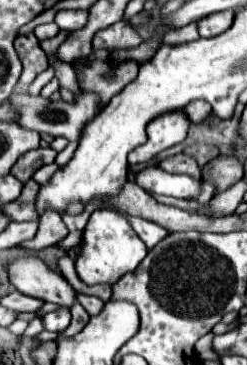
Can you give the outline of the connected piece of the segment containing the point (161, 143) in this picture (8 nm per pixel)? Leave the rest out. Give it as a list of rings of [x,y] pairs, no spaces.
[[[177,109],[175,113],[163,113],[163,117],[157,117],[147,125],[147,141],[129,153],[129,163],[145,163],[157,153],[181,143],[187,137],[189,123],[191,121],[183,109]]]

